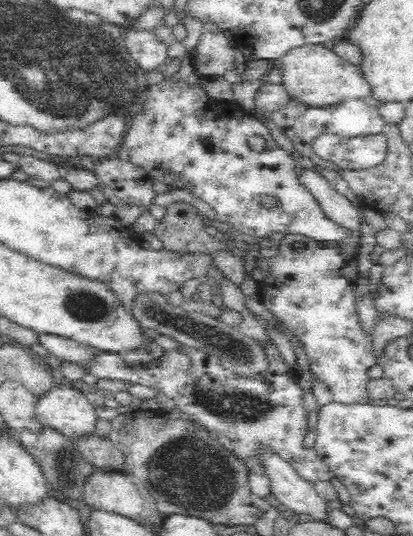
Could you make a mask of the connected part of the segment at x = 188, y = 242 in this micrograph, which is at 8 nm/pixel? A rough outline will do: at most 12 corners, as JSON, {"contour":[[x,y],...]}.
{"contour":[[176,202],[152,234],[178,253],[230,251],[199,210]]}

